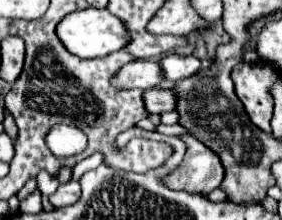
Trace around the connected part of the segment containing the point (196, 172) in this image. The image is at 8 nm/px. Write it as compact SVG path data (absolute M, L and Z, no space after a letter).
M183 135L181 139L187 145L185 165L179 165L169 177L165 177L165 183L171 189L183 189L191 193L211 193L215 187L221 185L225 177L221 159L217 159L217 153L213 153L207 145L203 145L195 137Z

